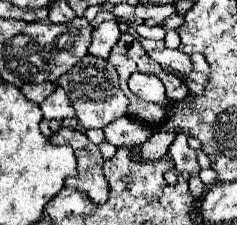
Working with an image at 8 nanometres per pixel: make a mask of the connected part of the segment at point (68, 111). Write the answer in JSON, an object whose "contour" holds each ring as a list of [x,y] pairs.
{"contour":[[[60,86],[54,90],[54,94],[50,94],[40,104],[40,110],[42,110],[44,118],[48,118],[48,120],[64,120],[64,118],[72,118],[74,116],[74,106],[66,98],[66,94],[64,94],[64,90]]]}

